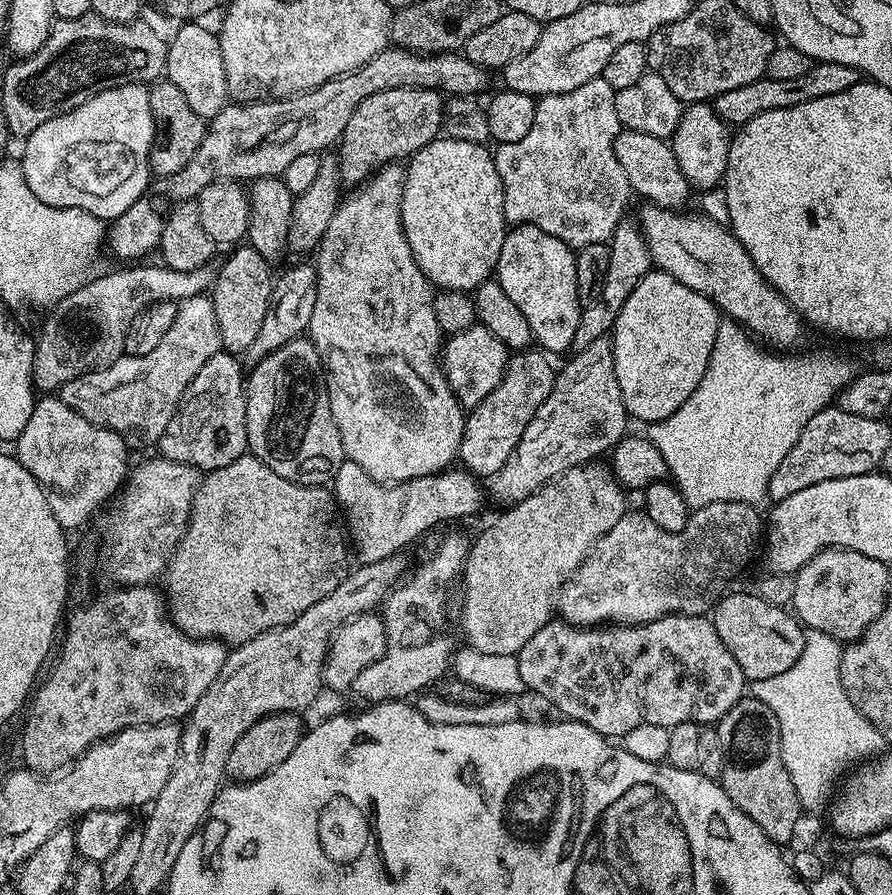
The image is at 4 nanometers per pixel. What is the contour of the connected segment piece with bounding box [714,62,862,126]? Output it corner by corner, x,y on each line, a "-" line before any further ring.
816,62
806,74
799,78
785,80
755,80
746,86
738,86
738,90
726,90
726,94
716,97
714,107
716,113
729,126
739,126
750,122
750,118
758,118
758,114
766,114
766,110
782,110
790,106
798,106
802,102
810,102
814,98
826,98
830,94
842,94
850,90
850,86
861,83
862,73
859,68
842,66
838,62

